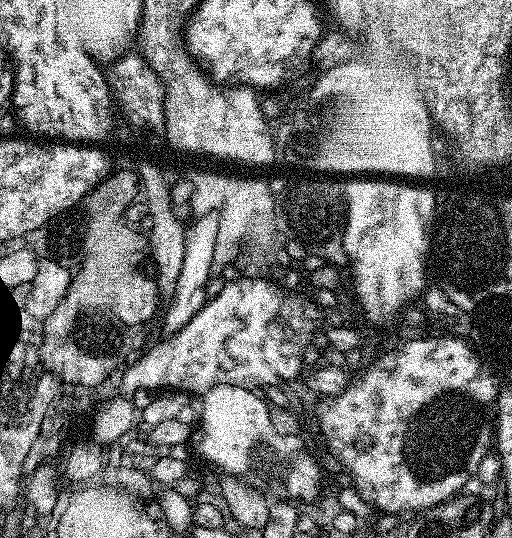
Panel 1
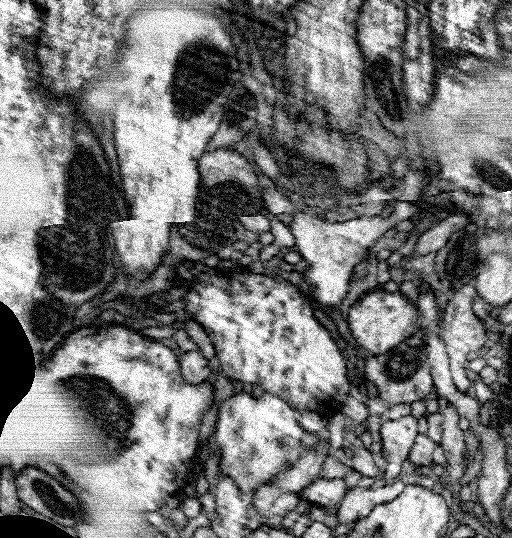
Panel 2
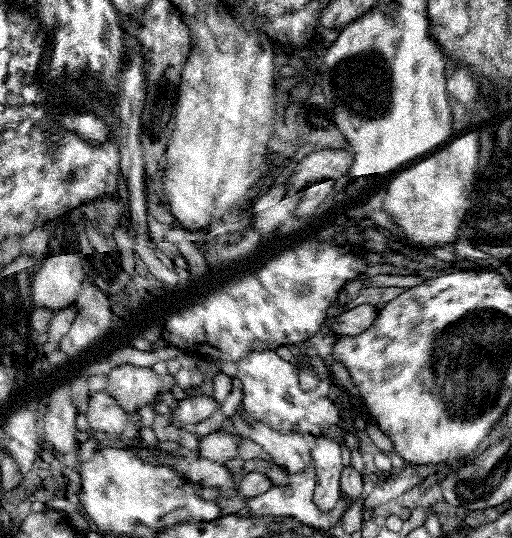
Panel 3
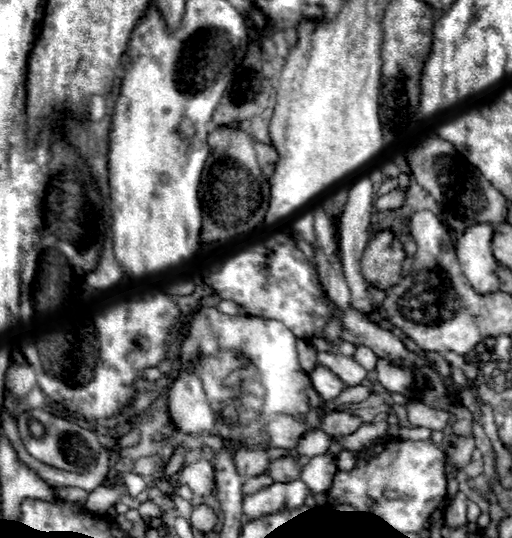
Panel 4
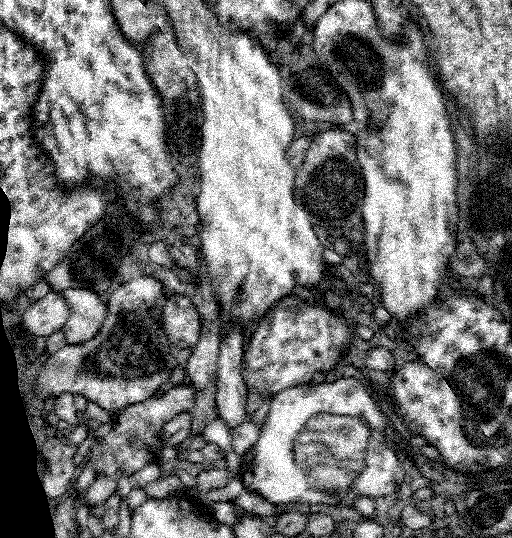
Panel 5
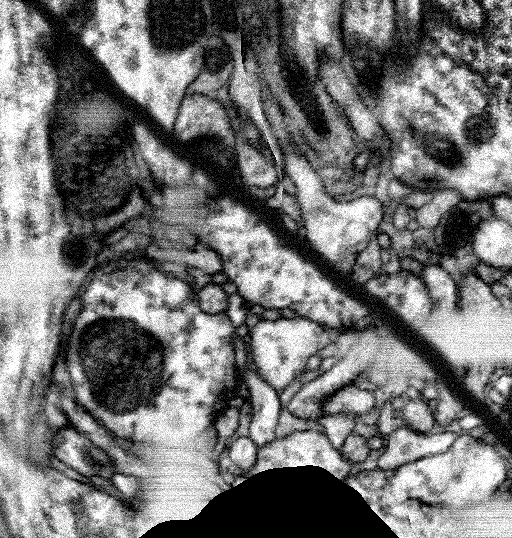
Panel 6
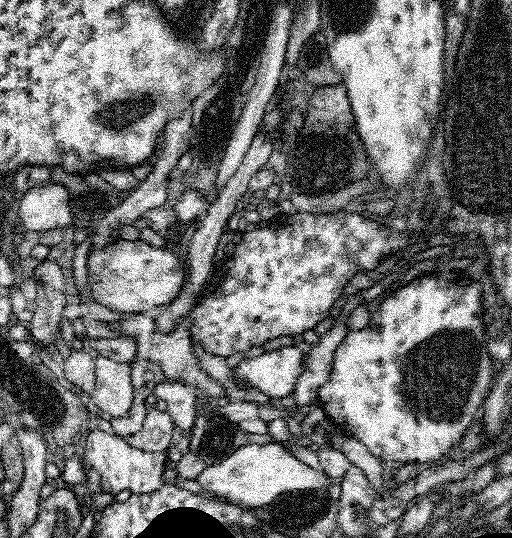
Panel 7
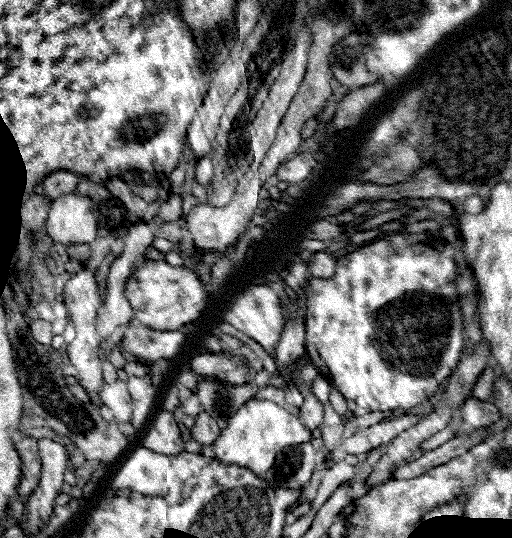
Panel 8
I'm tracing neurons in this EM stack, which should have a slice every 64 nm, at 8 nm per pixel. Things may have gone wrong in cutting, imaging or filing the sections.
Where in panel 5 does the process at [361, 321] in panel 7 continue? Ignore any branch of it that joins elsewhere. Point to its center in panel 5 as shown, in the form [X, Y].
[378, 358]

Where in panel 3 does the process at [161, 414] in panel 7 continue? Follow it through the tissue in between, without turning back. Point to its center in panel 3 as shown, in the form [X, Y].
[195, 469]

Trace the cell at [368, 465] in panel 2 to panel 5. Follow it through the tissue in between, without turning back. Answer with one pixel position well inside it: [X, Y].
[243, 439]

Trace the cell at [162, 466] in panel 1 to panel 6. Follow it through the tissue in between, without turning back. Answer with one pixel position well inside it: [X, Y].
[348, 399]

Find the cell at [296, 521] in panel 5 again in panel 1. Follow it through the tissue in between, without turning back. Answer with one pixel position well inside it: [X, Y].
[208, 517]

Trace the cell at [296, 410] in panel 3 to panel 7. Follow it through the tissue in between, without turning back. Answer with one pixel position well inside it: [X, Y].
[274, 370]

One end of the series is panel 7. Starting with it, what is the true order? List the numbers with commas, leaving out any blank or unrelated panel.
7, 8, 6, 2, 3, 1, 4, 5

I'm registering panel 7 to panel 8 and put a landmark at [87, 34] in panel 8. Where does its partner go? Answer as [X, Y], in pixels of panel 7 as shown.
[51, 32]

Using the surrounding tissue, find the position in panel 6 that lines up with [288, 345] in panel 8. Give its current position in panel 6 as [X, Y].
[260, 376]

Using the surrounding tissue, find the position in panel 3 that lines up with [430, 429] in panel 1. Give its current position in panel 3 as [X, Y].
[468, 343]

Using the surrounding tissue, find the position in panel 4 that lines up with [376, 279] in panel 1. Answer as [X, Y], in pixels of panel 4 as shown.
[168, 252]

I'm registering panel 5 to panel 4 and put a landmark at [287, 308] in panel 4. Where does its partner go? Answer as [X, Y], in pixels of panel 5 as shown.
[273, 374]

